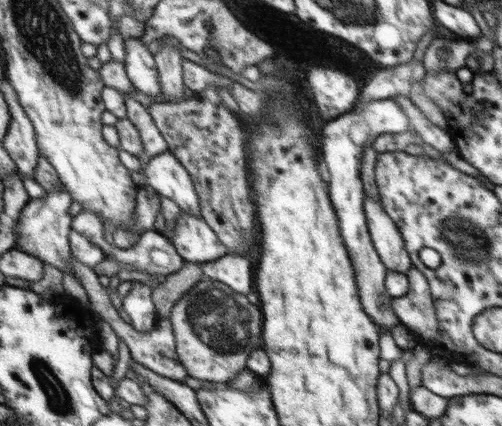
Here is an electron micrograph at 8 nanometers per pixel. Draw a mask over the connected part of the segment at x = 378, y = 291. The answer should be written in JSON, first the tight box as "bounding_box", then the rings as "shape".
{"bounding_box":[321,99,410,329],"shape":[[[393,99],[358,102],[353,110],[350,109],[338,118],[324,125],[321,134],[321,162],[329,175],[329,198],[335,214],[339,219],[339,229],[343,243],[349,251],[355,280],[359,289],[359,296],[364,311],[375,321],[377,326],[390,329],[400,323],[391,307],[394,299],[385,291],[385,277],[387,267],[379,258],[366,225],[366,216],[363,208],[365,198],[360,166],[364,150],[373,145],[374,139],[384,133],[404,133],[410,129],[409,118]]]}

